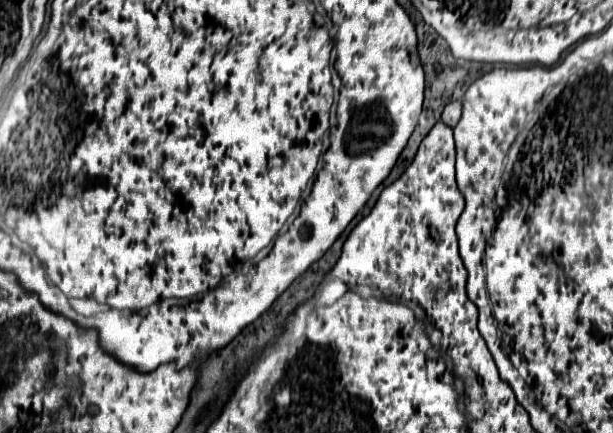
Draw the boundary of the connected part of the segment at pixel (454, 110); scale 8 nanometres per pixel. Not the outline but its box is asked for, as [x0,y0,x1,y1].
[441,101,461,127]

